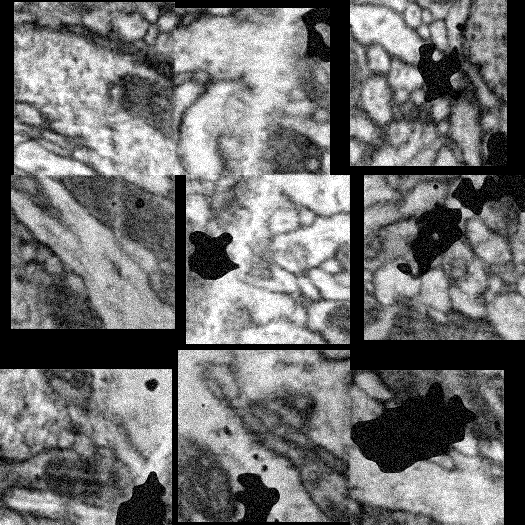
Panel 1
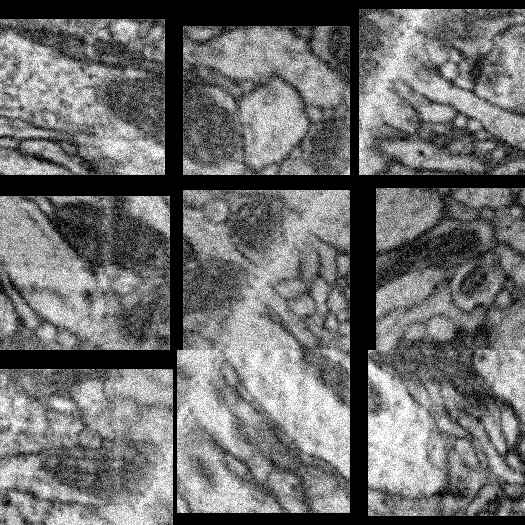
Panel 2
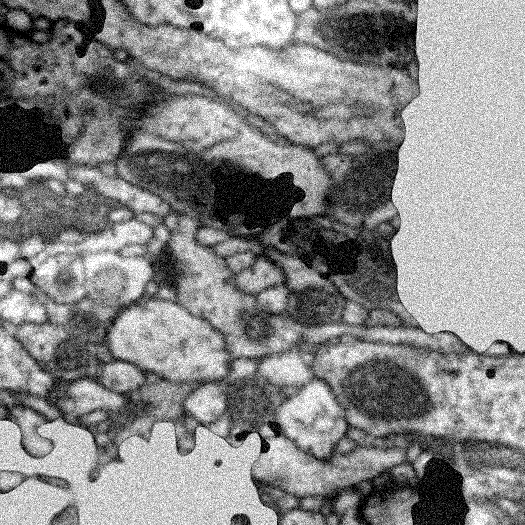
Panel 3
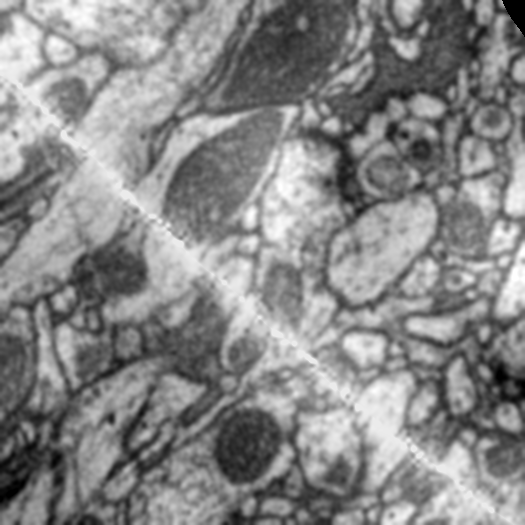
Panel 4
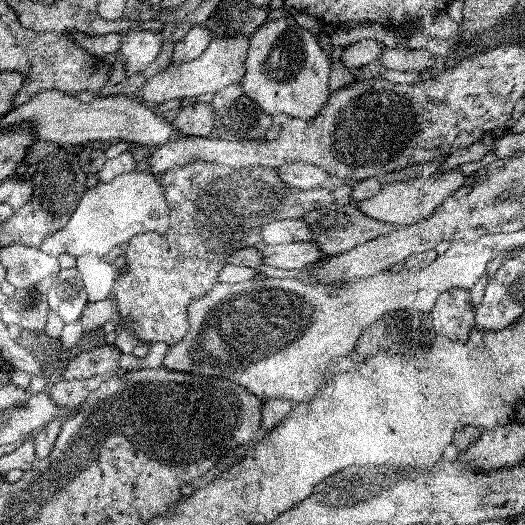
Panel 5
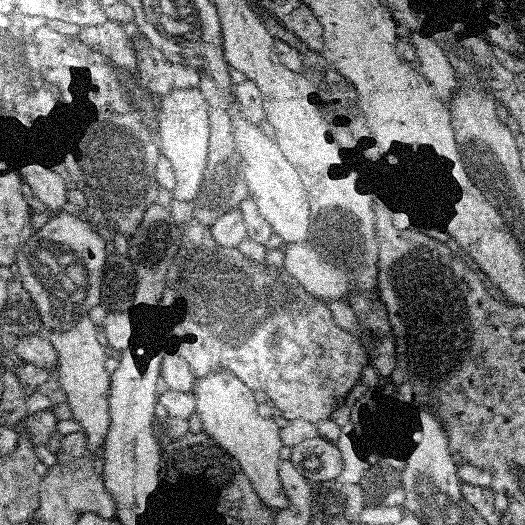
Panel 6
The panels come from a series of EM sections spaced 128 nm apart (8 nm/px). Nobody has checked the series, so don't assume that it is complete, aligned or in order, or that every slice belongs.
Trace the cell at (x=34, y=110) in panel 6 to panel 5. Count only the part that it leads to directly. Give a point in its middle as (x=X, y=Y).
(x=401, y=59)

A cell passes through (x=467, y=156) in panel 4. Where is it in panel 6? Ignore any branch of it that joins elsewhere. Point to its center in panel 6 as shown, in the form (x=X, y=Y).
(x=292, y=520)

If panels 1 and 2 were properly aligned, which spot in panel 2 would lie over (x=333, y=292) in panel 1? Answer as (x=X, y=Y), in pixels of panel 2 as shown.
(x=307, y=317)

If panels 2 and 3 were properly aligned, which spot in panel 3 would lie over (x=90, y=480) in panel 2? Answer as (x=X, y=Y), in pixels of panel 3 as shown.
(x=408, y=26)

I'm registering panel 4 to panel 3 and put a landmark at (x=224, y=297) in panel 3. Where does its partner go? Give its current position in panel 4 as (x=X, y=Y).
(x=291, y=257)

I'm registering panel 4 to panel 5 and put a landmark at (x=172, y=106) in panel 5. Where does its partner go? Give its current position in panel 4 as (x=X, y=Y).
(x=393, y=361)

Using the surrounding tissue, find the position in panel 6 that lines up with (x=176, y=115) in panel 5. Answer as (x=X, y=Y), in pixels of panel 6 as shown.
(x=122, y=358)

